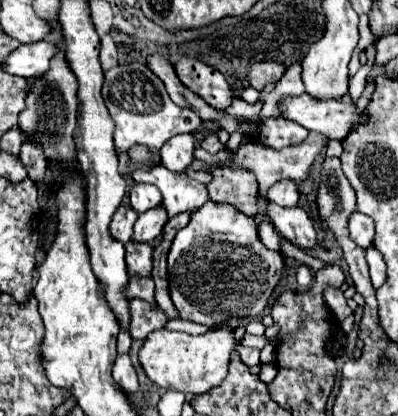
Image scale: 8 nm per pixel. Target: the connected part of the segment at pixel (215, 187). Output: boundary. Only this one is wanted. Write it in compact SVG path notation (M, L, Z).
M238 166L214 168L208 170L212 174L212 182L206 184L212 202L232 204L236 210L246 214L248 218L256 218L258 214L258 182L250 170Z

